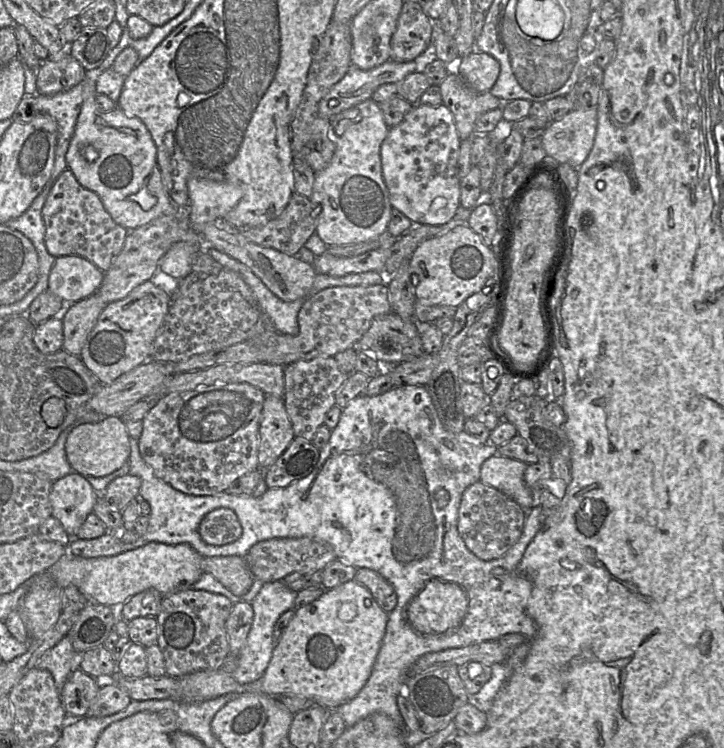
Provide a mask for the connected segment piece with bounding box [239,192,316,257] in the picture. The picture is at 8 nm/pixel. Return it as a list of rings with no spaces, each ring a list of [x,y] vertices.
[[[295,192],[277,218],[264,226],[239,231],[259,246],[297,257],[300,249],[316,233],[315,206],[308,197]]]

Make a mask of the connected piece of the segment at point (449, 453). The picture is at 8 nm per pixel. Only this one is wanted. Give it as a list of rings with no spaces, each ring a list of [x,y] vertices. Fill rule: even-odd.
[[[399,385],[380,395],[361,394],[351,400],[342,409],[339,422],[331,431],[327,444],[320,450],[318,462],[311,473],[286,487],[268,488],[260,497],[254,497],[253,493],[247,496],[229,492],[204,496],[183,493],[159,479],[141,457],[138,441],[131,436],[129,441],[129,474],[141,479],[139,499],[147,501],[151,507],[147,531],[131,543],[125,543],[109,532],[95,539],[73,538],[68,545],[68,553],[72,556],[115,556],[149,542],[158,542],[189,544],[203,557],[245,557],[253,545],[263,540],[311,537],[330,544],[337,560],[342,563],[372,569],[392,584],[397,605],[388,614],[385,635],[372,672],[352,700],[330,711],[337,712],[346,727],[372,714],[382,713],[402,728],[403,718],[397,706],[397,697],[404,690],[412,665],[427,653],[498,641],[509,633],[520,633],[529,640],[536,635],[536,625],[526,610],[532,584],[519,571],[518,565],[541,527],[542,507],[532,507],[527,511],[520,538],[502,557],[481,560],[466,547],[458,531],[461,498],[467,487],[480,481],[482,463],[497,454],[498,447],[490,442],[482,443],[465,431],[452,433],[446,430],[425,386]],[[220,507],[230,508],[236,513],[242,525],[242,534],[233,543],[209,545],[198,532],[199,524],[206,514]]]

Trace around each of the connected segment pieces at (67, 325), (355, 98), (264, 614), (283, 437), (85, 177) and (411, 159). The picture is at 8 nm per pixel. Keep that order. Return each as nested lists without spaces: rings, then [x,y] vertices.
[[[97,295],[74,304],[67,304],[67,312],[62,318],[63,347],[73,356],[79,357],[89,333],[107,304]]]
[[[430,45],[420,56],[410,62],[395,62],[388,60],[370,70],[361,70],[357,67],[351,67],[346,75],[335,84],[320,101],[318,107],[319,117],[331,119],[342,111],[352,108],[365,100],[371,99],[374,91],[380,85],[386,83],[398,84],[411,73],[423,72],[424,68],[436,59],[435,48]]]
[[[283,580],[264,583],[251,602],[254,617],[245,644],[238,656],[237,669],[232,677],[240,684],[247,684],[260,679],[267,669],[274,650],[273,631],[278,618],[290,609],[295,609],[297,592],[291,590]]]
[[[266,395],[259,426],[259,468],[272,466],[294,438],[283,398]]]
[[[86,71],[82,81],[83,103],[66,154],[67,168],[82,187],[100,198],[111,218],[128,231],[166,215],[178,215],[180,220],[186,220],[189,225],[186,213],[173,203],[162,183],[156,159],[157,148],[149,130],[139,118],[128,116],[118,106],[112,111],[101,113],[96,104],[96,78],[96,71]]]
[[[413,105],[398,125],[389,128],[381,145],[382,170],[392,207],[404,213],[413,223],[442,225],[451,221],[460,206],[460,142],[453,114],[447,106]]]

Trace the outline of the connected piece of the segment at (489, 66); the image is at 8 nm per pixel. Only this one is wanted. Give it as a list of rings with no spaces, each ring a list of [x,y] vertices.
[[[475,49],[468,56],[460,58],[458,73],[473,90],[477,92],[490,91],[499,76],[500,64],[493,56]]]

